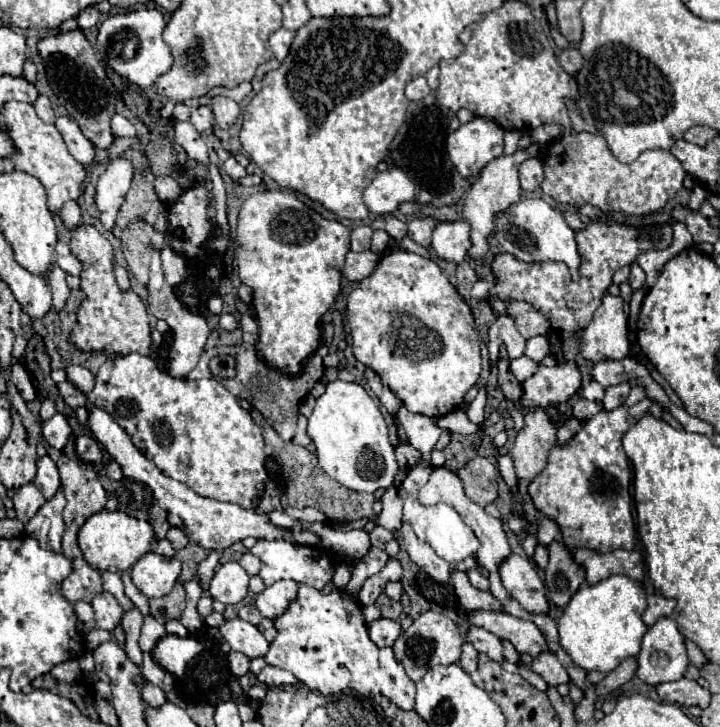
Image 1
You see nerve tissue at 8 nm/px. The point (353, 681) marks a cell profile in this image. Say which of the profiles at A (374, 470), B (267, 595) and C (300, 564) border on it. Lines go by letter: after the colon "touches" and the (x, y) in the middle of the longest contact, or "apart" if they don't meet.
A: apart
B: touches (290, 603)
C: touches (310, 586)

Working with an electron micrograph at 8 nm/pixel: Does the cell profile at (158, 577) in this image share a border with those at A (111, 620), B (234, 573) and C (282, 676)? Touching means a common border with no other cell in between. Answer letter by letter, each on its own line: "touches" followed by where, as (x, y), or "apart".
A: apart
B: apart
C: apart

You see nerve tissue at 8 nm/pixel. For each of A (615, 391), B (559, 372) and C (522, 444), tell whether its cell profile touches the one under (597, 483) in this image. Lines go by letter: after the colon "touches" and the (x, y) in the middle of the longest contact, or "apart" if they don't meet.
A: touches (613, 409)
B: apart
C: touches (538, 474)

